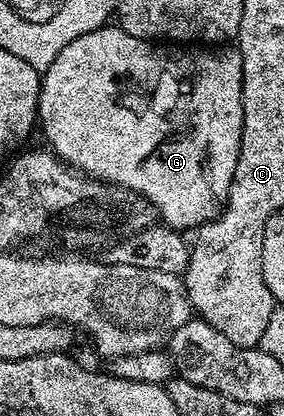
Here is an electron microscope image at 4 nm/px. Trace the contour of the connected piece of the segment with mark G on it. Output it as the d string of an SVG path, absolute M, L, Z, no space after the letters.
M109 23L98 31L90 31L86 35L78 35L74 43L62 47L58 51L58 59L43 70L40 78L40 102L38 103L38 129L44 132L47 148L55 153L60 160L93 177L96 181L107 181L120 189L128 190L137 198L145 197L156 208L161 222L168 228L177 231L195 231L202 225L219 217L228 203L228 192L234 179L234 167L238 167L238 155L242 143L242 55L236 47L196 47L191 53L188 47L165 47L160 43L143 41L141 37L130 35L119 24Z

